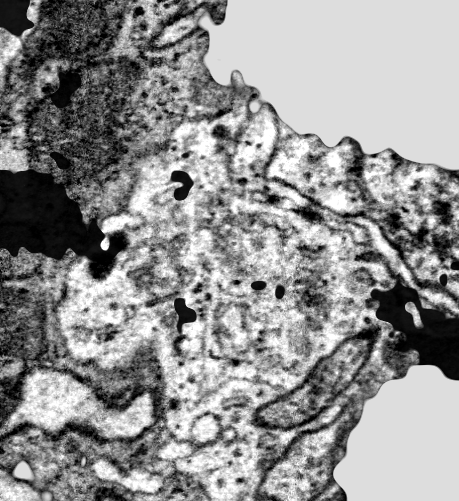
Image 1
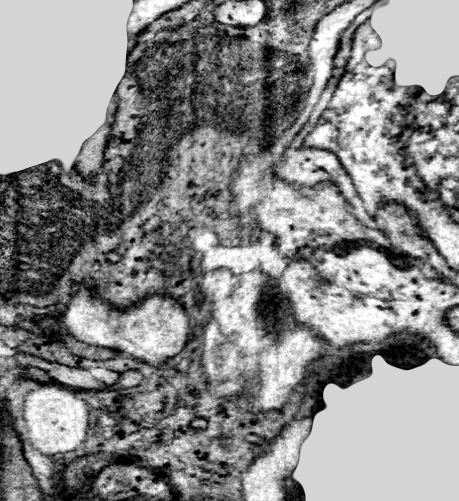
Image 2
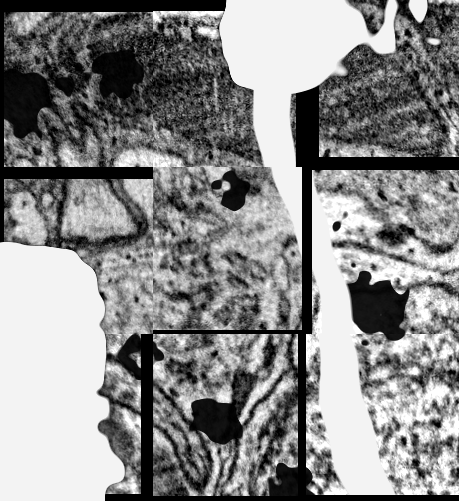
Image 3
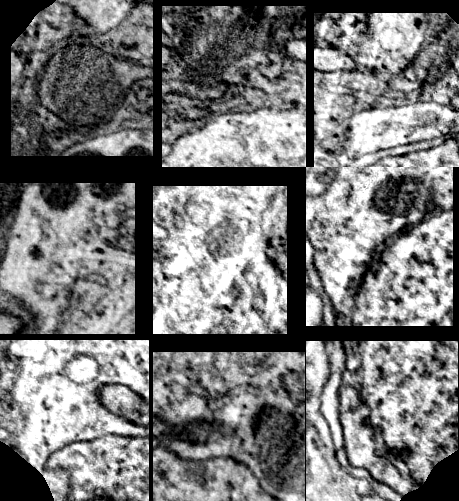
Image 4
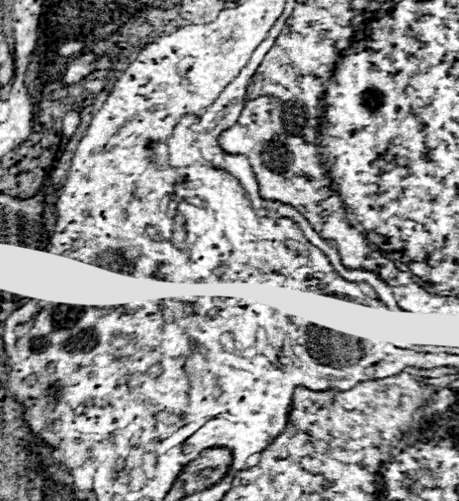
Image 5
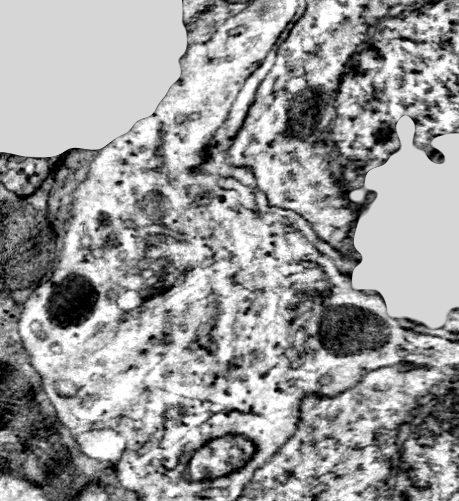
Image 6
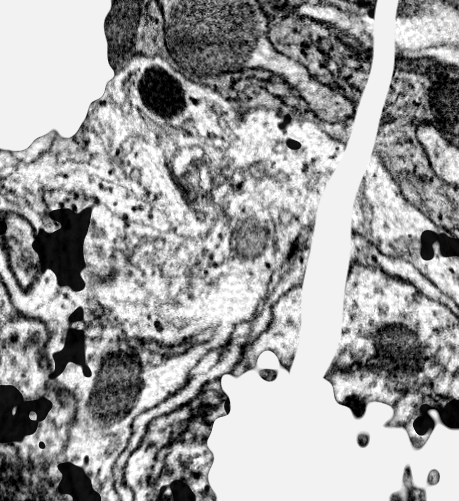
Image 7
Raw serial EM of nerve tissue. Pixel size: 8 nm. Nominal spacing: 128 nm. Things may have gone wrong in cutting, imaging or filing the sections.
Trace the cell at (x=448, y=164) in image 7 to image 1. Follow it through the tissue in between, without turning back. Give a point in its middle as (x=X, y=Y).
(x=176, y=31)

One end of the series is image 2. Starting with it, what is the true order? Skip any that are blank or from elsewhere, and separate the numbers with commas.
2, 3, 1, 4, 7, 6, 5

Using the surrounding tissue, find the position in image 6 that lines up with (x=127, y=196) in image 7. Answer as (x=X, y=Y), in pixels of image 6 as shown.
(x=179, y=343)

